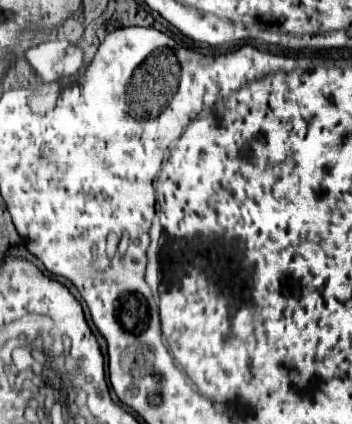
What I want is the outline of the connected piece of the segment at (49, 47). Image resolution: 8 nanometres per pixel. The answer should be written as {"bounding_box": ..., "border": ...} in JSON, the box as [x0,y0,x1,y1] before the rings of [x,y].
{"bounding_box":[24,40,82,82],"border":[[[50,40],[26,50],[24,60],[42,82],[56,82],[80,70],[82,50],[68,40]]]}

